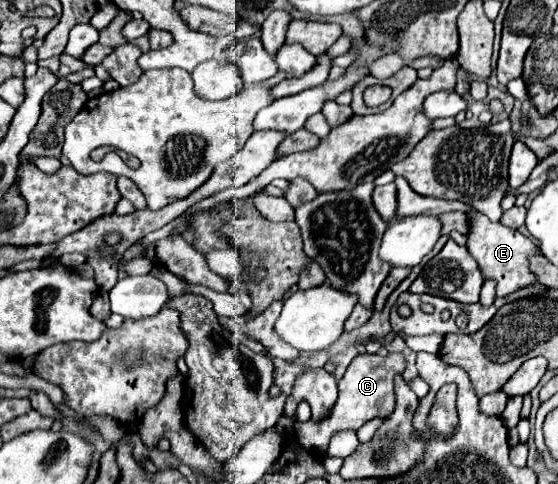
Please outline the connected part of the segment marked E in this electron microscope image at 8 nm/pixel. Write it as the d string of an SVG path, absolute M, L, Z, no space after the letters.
M469 210L469 232L467 232L467 250L477 260L481 274L485 280L497 282L497 298L505 298L521 288L527 288L537 282L537 276L533 276L529 268L529 258L533 254L541 254L537 244L521 234L519 230L507 228L501 222L491 222L485 214L477 210Z

